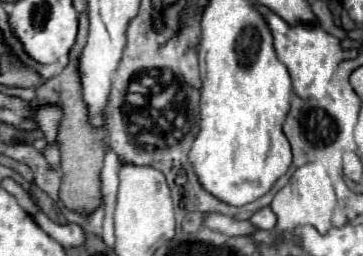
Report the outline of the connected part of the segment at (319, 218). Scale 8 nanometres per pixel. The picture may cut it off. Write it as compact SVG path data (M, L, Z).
M304 164L292 174L290 182L272 200L272 210L278 216L278 224L276 224L274 232L278 232L278 230L294 230L294 226L310 224L320 234L324 234L332 226L334 206L336 206L336 194L334 194L332 180L330 180L328 172L324 170L324 166L320 166L320 164Z

